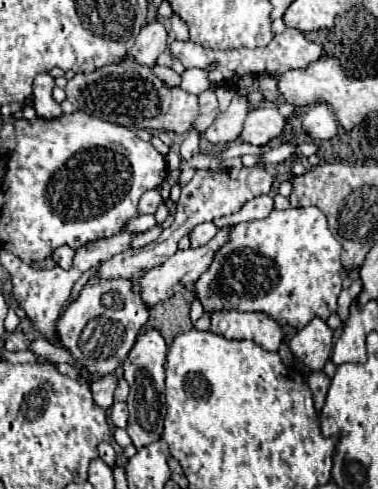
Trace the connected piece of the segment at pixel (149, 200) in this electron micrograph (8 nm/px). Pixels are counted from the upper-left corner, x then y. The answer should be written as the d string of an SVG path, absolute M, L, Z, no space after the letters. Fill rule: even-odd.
M153 189L153 191L145 193L145 197L141 197L141 205L139 205L139 209L141 209L143 215L145 215L145 213L155 213L157 207L159 207L161 203L163 203L163 197L159 195L157 189Z

